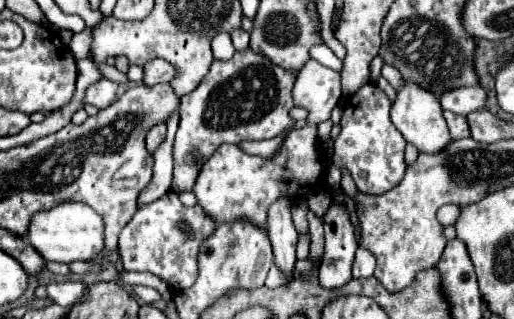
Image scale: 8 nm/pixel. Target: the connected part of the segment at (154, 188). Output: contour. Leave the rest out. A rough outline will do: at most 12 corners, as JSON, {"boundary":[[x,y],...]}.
{"boundary":[[178,108],[166,120],[164,144],[154,150],[154,176],[138,196],[138,208],[158,200],[172,184],[172,144]]}

